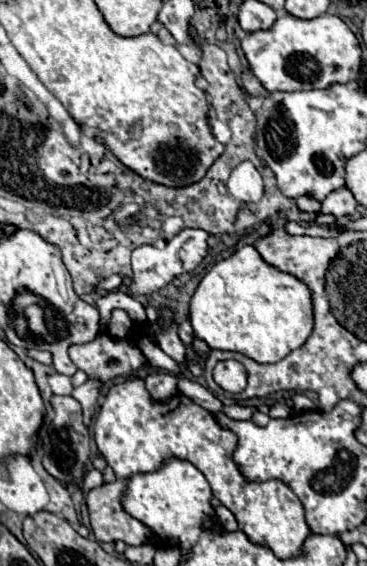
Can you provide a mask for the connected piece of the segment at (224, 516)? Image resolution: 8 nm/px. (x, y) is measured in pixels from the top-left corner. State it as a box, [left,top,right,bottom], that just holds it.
[215,506,237,530]

